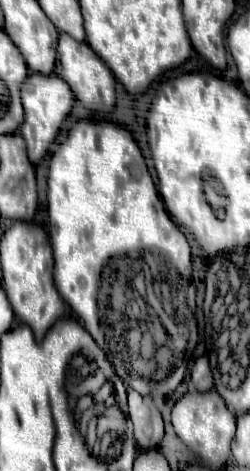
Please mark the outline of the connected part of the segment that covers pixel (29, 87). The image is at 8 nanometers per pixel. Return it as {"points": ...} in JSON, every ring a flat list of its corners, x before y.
{"points":[[34,71,26,77,26,81,22,85,22,103,24,103,26,115,24,115,24,123,20,127,20,135,26,139,30,161,38,163,46,155,50,143,56,139,64,117,70,113,72,103,74,103,74,95,70,91,70,85,62,77,58,77,56,73,42,75,42,73]]}

